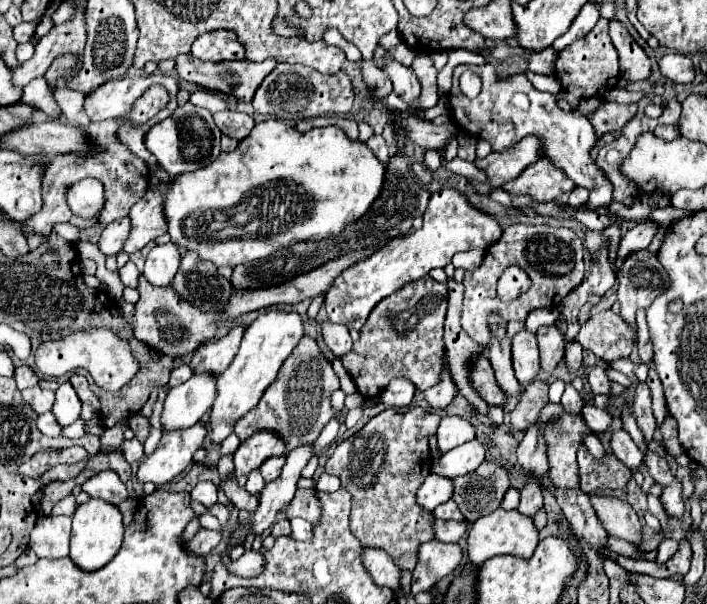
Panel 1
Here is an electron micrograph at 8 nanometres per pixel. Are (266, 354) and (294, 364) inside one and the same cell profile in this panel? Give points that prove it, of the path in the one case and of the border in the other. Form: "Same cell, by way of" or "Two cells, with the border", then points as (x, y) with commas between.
Two cells, with the border (234, 427), (234, 424), (245, 413), (253, 410), (259, 404), (265, 389), (276, 379), (281, 365), (291, 355), (293, 349), (297, 347), (304, 335)

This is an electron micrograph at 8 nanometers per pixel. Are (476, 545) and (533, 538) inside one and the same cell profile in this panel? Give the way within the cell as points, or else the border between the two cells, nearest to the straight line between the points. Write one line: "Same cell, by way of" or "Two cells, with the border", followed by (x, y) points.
Same cell, by way of (497, 539)

